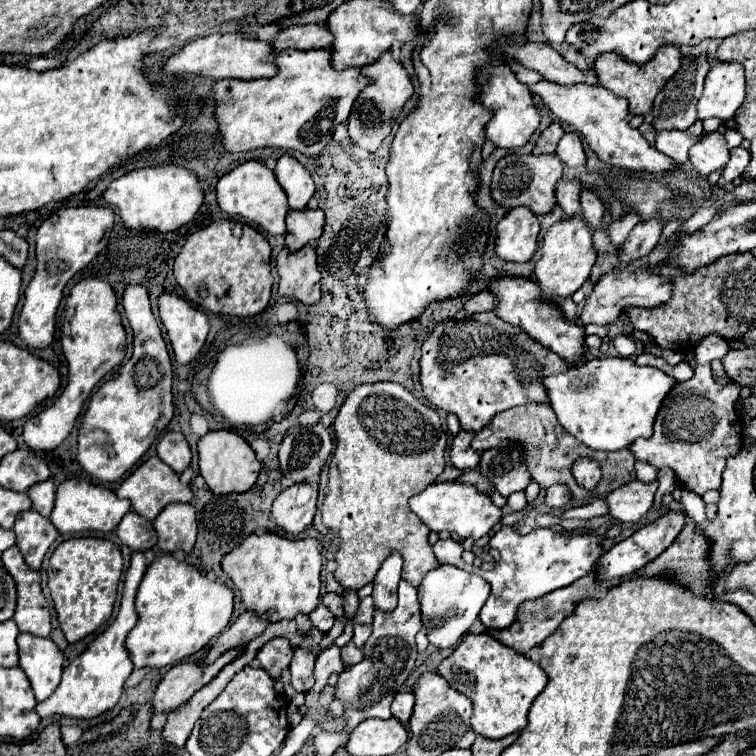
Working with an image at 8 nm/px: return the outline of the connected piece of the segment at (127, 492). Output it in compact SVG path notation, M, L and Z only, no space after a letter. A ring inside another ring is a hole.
M151 456L151 458L149 458L147 462L143 462L135 472L131 472L131 474L121 482L121 486L115 490L115 494L117 494L119 498L131 500L133 510L135 510L139 516L147 518L147 520L155 520L155 516L157 516L167 504L171 504L171 502L191 502L191 498L193 498L191 488L185 486L185 484L181 484L179 476L177 476L167 464L163 464L157 456Z

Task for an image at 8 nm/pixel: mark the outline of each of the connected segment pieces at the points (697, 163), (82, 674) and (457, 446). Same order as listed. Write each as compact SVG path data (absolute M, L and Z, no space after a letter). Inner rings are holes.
M717 130L705 134L703 140L699 140L699 144L691 146L689 160L695 166L695 170L703 176L711 174L717 168L725 168L729 160L729 148L725 136L719 134Z
M133 552L131 554L131 564L127 568L125 574L125 588L123 588L123 600L121 600L121 608L117 612L117 618L113 620L113 624L109 624L105 628L105 632L101 632L89 646L87 650L77 656L65 670L63 670L63 678L59 682L59 686L55 688L55 692L37 704L37 714L41 718L47 716L69 716L69 718L95 718L107 710L111 710L121 694L123 694L123 682L127 680L127 676L133 672L133 662L129 658L129 652L125 648L125 636L129 634L129 630L137 624L137 612L135 612L135 594L137 594L137 586L143 578L147 570L147 560L143 556L143 552Z
M463 428L453 438L453 444L451 444L453 466L457 466L461 470L471 470L479 464L479 454L471 448L471 440L473 440L473 432L465 432Z

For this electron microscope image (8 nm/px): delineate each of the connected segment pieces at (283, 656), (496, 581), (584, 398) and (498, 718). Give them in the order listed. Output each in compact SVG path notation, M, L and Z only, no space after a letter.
M275 638L269 640L259 652L257 652L257 660L261 664L263 670L267 670L271 674L273 680L277 680L283 672L283 668L289 666L293 658L293 648L289 644L287 638Z
M503 526L489 540L489 546L497 548L501 552L501 560L497 562L497 566L491 572L485 572L473 564L465 564L461 558L463 546L461 546L461 542L457 542L453 538L447 538L447 540L439 538L437 544L433 546L439 562L463 568L471 574L481 576L483 580L487 580L491 584L491 596L479 614L481 622L487 628L511 626L515 622L515 612L523 600L541 598L543 594L549 594L557 588L573 584L575 580L589 574L595 568L599 556L603 556L603 552L605 552L603 536L599 536L599 534L559 534L551 528L537 528L537 530L521 536L513 528Z
M593 358L581 366L573 366L563 374L547 376L543 380L543 386L547 388L549 404L557 414L559 424L587 444L593 450L619 450L631 446L637 438L649 438L653 434L653 422L657 416L657 410L661 408L663 398L671 392L671 388L677 384L675 378L667 376L663 370L653 366L637 366L633 358Z
M467 634L455 652L437 666L437 672L473 702L471 726L485 738L503 738L523 730L527 726L529 706L549 682L539 664L531 662L521 652L499 644L489 634Z

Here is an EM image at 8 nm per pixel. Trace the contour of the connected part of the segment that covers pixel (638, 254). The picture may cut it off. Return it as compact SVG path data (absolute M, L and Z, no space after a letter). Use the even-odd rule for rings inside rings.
M647 220L647 224L639 222L631 230L627 242L621 248L621 262L623 264L629 264L633 260L639 260L643 256L649 256L649 252L659 242L659 236L663 232L663 226L665 226L663 220Z

